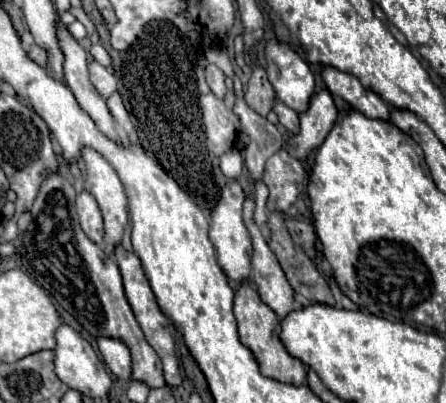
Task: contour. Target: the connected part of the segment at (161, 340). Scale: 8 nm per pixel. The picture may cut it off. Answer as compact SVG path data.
M117 245L115 251L115 261L119 265L119 271L121 271L121 277L123 277L123 287L125 287L125 297L135 313L135 319L139 323L139 327L143 329L145 333L145 339L149 341L149 345L157 351L161 363L163 363L163 373L165 373L165 381L169 387L175 387L175 385L181 385L181 373L179 373L179 361L175 357L175 341L173 341L173 335L171 335L171 321L167 319L167 315L159 309L157 301L155 301L155 295L151 291L151 285L149 285L149 279L145 277L145 271L143 271L143 265L141 265L141 259L133 253L133 251L127 251L123 249L123 245Z

